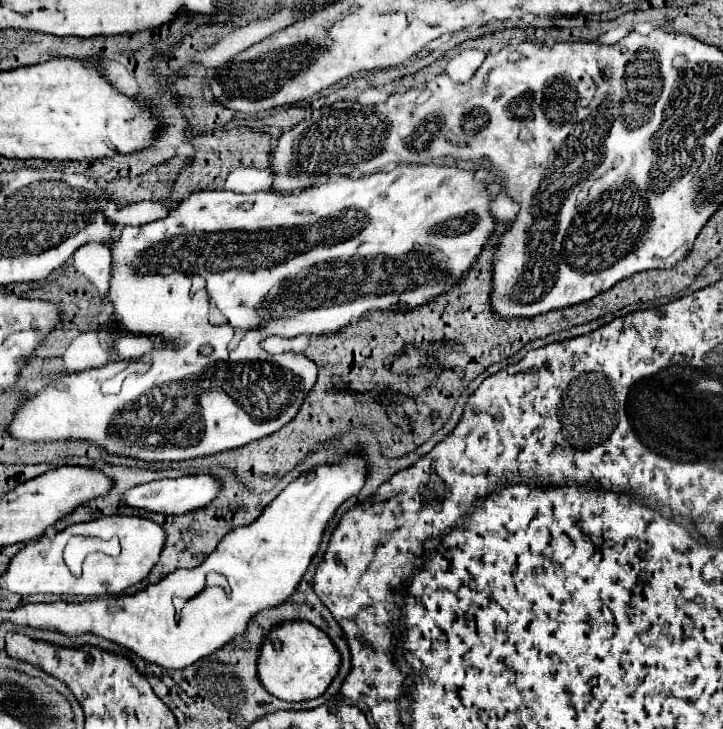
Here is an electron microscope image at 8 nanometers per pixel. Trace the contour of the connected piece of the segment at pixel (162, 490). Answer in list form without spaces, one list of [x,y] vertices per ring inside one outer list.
[[[211,474],[181,476],[181,478],[175,478],[175,480],[163,478],[163,480],[153,480],[153,482],[129,488],[121,498],[121,506],[141,508],[141,510],[159,512],[159,514],[185,514],[185,512],[197,510],[197,508],[209,504],[211,500],[215,500],[217,492],[219,492],[219,482]]]

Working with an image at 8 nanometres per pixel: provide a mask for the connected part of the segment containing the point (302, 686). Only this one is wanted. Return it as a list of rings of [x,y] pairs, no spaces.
[[[285,620],[271,628],[259,648],[257,676],[269,694],[287,702],[301,702],[321,696],[339,672],[339,652],[325,632],[311,622]]]

